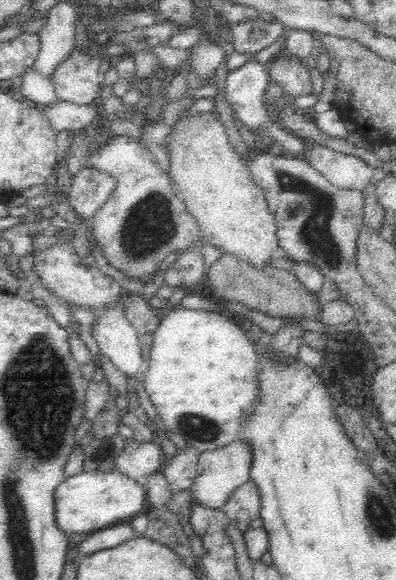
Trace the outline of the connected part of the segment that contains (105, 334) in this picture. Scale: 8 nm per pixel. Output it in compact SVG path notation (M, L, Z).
M123 304L97 313L91 328L98 348L127 379L141 377L147 360L142 356L137 330L124 318Z

